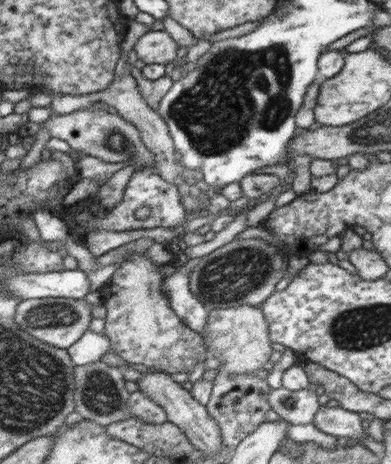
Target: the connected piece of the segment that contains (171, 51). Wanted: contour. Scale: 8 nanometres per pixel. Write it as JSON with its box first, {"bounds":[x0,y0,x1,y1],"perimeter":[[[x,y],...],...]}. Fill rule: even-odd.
{"bounds":[134,30,178,64],"perimeter":[[[162,30],[149,31],[134,44],[138,60],[148,64],[168,64],[176,59],[178,44]]]}

